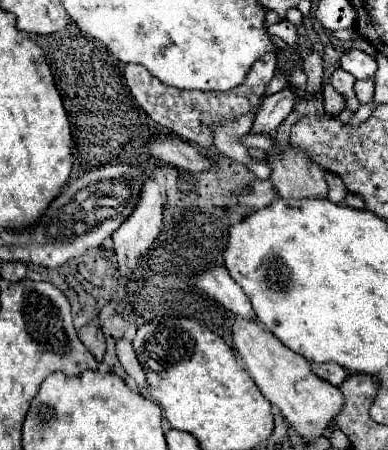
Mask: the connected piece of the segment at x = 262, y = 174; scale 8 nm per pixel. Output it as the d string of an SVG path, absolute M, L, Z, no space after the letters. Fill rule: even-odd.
M255 112L249 114L249 116L241 116L237 122L213 128L214 144L220 153L243 162L250 170L255 172L255 176L259 180L267 180L271 176L271 168L267 168L267 164L263 164L263 162L255 162L250 157L248 149L239 142L240 137L249 132L253 116L255 116Z

